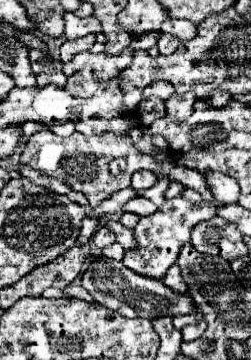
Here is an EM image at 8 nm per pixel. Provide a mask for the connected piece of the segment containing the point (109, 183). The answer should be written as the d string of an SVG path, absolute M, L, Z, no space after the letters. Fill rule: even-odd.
M43 129L43 131L35 133L35 135L27 141L27 145L25 145L23 153L21 153L21 163L23 163L23 165L29 165L29 167L33 167L33 169L37 169L39 173L43 173L43 175L47 175L47 177L59 179L61 183L69 185L73 191L83 193L83 195L87 197L87 201L89 201L91 207L97 207L101 201L105 201L105 199L111 197L113 193L117 193L117 191L125 189L125 187L129 187L131 175L133 175L135 171L139 171L139 169L153 171L159 179L161 179L161 177L169 177L171 181L179 181L179 183L183 183L183 185L187 185L187 187L191 187L191 189L197 189L205 201L213 197L201 173L197 173L197 171L193 171L193 169L187 169L187 167L181 167L181 165L175 165L175 163L171 163L171 161L159 163L159 161L153 159L151 155L141 153L141 151L133 145L129 133L106 132L92 136L73 133L71 137L63 139L63 137L57 137L55 133L51 133L49 129ZM115 157L127 159L127 169L125 169L121 175L117 175L117 177L113 177L111 171L109 171L109 163L111 163Z

